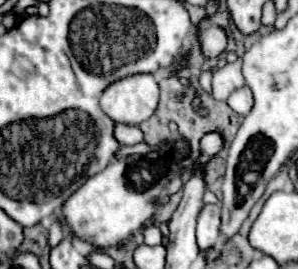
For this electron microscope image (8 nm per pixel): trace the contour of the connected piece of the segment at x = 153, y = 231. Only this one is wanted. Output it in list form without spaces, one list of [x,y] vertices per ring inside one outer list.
[[[152,220],[149,221],[149,223],[145,223],[141,231],[144,236],[144,242],[147,245],[150,245],[150,246],[161,245],[163,240],[163,235],[159,227],[153,224]]]

